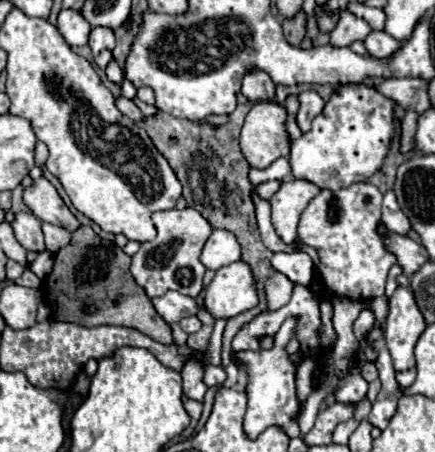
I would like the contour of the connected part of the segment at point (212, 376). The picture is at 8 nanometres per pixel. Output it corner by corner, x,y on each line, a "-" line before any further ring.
210,363
204,365
204,385
206,387
214,387
214,385
222,385
226,381
226,373
222,367
214,367

